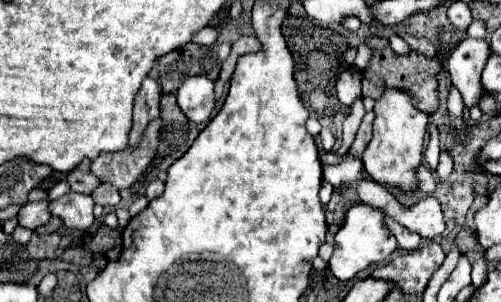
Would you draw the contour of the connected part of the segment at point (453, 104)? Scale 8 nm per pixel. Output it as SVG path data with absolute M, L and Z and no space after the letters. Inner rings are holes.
M450 87L450 95L448 95L448 111L450 111L450 119L462 119L462 97L460 91L456 87Z

